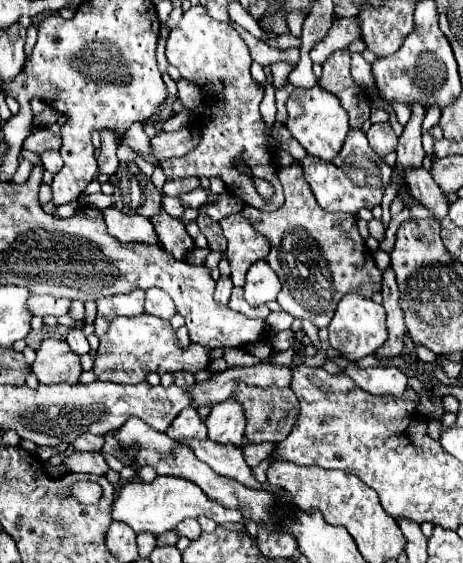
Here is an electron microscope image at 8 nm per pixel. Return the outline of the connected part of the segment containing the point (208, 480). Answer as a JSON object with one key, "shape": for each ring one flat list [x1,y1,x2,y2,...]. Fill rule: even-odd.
{"shape":[[129,417,129,421,125,421,123,429,117,429,117,431,111,431,109,433,111,437,117,439,117,443,127,451,129,447,133,445,139,445,139,453,135,457,137,465,143,467,143,465,149,465,153,467,159,475,173,475,173,477,183,477,183,479,189,479,193,481,195,485,199,485,209,497,213,497,215,501,223,503,225,507,235,507,235,509,241,509,243,517,251,517,253,521,265,521,265,523,275,523,277,521,277,515,273,513,273,507,275,507,275,495,269,493,269,491,263,491,263,489,247,489,245,485,239,485,239,481,231,481,231,477,223,477,223,475,217,475,209,465,201,463,193,449,187,445,187,443,179,443,171,437,167,437,165,433,161,431,155,431,151,429,147,423,143,423,139,417]]}

